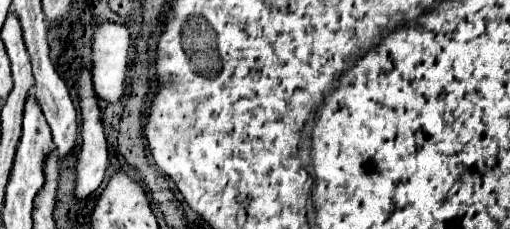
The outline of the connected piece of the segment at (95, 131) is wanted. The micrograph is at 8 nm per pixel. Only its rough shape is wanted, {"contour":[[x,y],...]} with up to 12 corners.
{"contour":[[86,70],[78,76],[82,148],[76,198],[104,180],[108,146]]}

